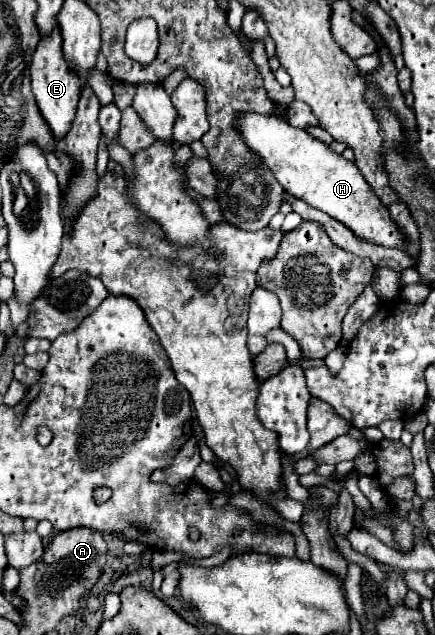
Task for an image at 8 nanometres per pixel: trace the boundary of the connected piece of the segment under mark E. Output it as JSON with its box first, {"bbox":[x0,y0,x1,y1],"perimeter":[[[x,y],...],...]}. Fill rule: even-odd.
{"bbox":[30,30,80,140],"perimeter":[[[58,30],[40,40],[36,52],[32,54],[30,74],[32,74],[32,92],[36,96],[42,118],[48,122],[54,140],[64,138],[68,134],[68,128],[72,128],[72,118],[76,114],[76,106],[80,98],[78,92],[80,80],[76,78],[76,74],[72,74],[72,70],[68,70],[68,62],[64,62],[62,36]]]}

